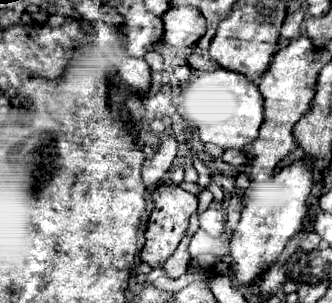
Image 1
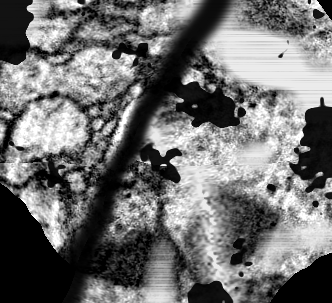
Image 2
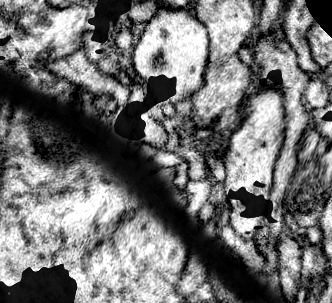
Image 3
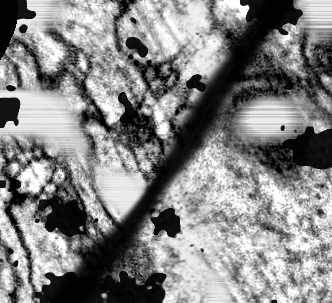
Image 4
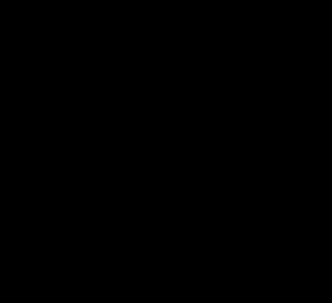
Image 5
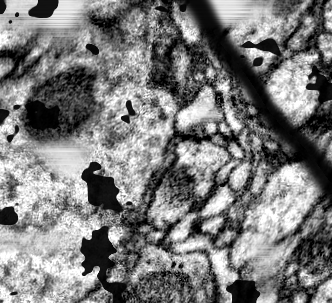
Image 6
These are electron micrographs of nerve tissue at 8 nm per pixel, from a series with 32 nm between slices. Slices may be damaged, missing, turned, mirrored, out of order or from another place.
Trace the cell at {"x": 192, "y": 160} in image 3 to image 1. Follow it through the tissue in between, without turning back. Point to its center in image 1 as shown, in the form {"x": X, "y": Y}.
{"x": 212, "y": 221}

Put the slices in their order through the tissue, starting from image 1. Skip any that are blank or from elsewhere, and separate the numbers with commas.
1, 6, 3, 4, 2

